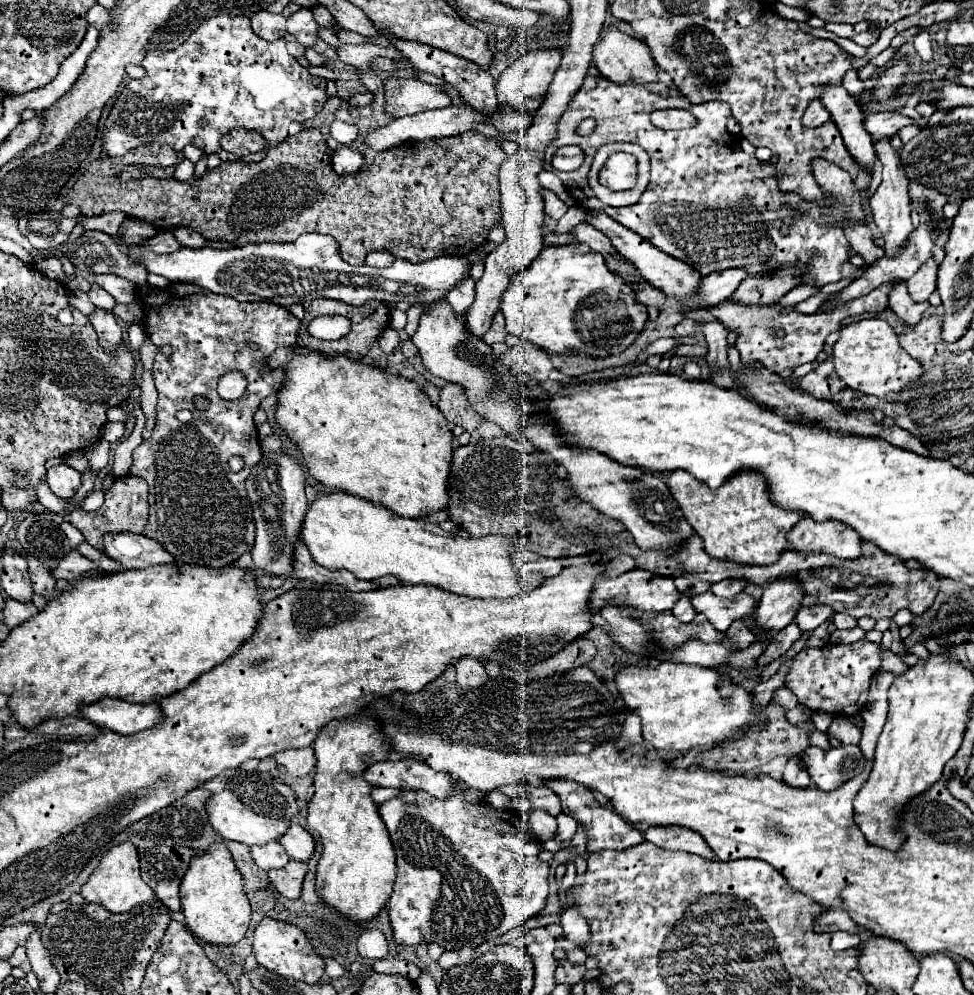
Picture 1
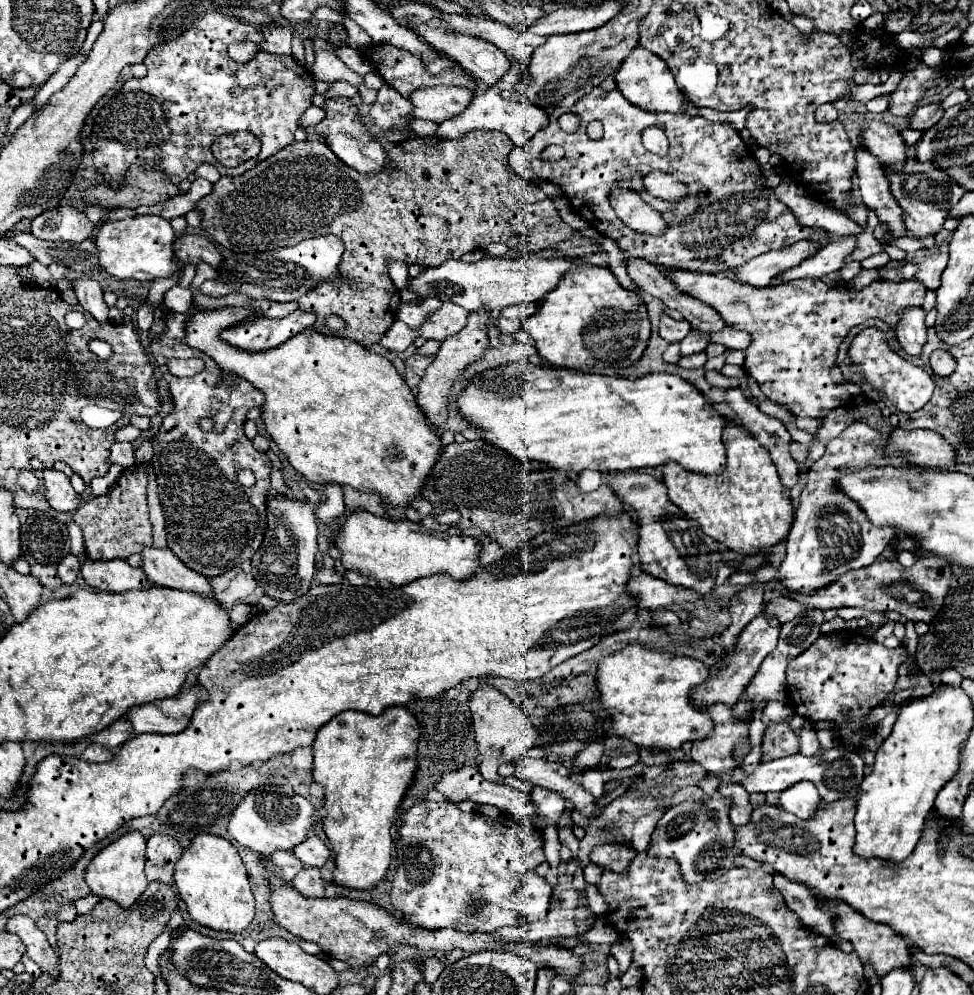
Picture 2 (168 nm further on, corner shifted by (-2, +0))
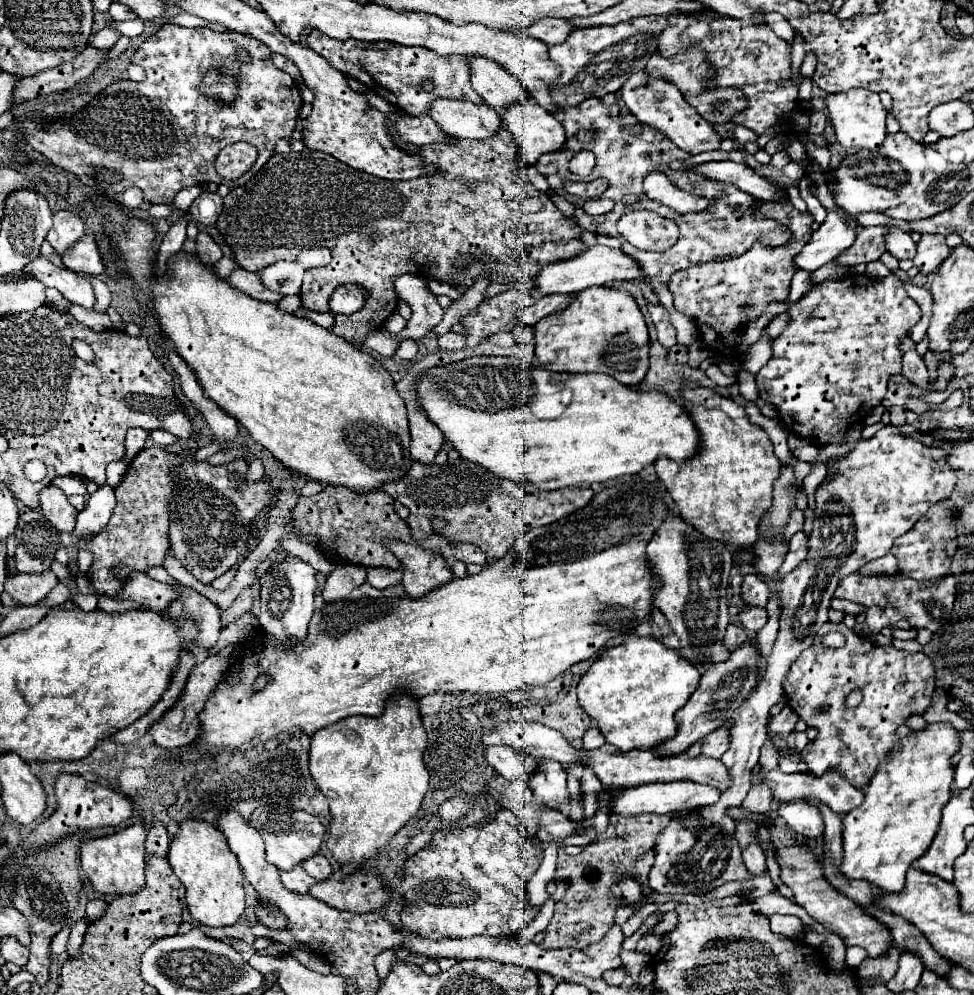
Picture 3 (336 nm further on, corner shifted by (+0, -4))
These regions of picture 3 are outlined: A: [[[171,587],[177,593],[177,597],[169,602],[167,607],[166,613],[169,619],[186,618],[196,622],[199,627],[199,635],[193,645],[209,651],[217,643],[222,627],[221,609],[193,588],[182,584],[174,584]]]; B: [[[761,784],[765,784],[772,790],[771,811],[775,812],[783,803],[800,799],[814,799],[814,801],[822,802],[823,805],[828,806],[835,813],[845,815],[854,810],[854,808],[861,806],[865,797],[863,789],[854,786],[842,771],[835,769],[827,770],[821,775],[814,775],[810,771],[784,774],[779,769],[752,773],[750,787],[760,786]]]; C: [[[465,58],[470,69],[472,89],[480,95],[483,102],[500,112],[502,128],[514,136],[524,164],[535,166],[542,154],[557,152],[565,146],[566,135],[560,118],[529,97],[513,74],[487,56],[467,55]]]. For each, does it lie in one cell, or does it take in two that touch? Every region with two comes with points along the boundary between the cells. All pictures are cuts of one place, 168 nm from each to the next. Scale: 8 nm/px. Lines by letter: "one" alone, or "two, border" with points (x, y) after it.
A: one
B: one
C: two, border (528, 96), (525, 101), (508, 104), (500, 112)

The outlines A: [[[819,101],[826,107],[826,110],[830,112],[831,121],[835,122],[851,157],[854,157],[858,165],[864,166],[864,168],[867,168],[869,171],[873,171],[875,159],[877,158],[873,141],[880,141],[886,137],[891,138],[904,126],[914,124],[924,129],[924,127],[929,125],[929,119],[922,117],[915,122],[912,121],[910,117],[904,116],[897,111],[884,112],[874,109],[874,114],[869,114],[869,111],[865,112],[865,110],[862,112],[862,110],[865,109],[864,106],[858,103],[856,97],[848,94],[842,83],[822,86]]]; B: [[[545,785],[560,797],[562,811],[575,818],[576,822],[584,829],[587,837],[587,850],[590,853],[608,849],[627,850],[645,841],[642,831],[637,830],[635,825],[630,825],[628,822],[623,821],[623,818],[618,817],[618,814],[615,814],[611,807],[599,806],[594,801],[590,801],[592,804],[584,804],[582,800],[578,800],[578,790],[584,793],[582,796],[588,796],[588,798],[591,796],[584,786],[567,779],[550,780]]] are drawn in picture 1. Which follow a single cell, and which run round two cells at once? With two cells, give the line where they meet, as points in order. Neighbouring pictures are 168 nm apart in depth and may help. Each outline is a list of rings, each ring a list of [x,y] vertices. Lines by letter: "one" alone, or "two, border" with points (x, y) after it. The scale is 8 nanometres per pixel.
A: two, border (866, 112), (862, 118), (861, 125), (872, 141)
B: one

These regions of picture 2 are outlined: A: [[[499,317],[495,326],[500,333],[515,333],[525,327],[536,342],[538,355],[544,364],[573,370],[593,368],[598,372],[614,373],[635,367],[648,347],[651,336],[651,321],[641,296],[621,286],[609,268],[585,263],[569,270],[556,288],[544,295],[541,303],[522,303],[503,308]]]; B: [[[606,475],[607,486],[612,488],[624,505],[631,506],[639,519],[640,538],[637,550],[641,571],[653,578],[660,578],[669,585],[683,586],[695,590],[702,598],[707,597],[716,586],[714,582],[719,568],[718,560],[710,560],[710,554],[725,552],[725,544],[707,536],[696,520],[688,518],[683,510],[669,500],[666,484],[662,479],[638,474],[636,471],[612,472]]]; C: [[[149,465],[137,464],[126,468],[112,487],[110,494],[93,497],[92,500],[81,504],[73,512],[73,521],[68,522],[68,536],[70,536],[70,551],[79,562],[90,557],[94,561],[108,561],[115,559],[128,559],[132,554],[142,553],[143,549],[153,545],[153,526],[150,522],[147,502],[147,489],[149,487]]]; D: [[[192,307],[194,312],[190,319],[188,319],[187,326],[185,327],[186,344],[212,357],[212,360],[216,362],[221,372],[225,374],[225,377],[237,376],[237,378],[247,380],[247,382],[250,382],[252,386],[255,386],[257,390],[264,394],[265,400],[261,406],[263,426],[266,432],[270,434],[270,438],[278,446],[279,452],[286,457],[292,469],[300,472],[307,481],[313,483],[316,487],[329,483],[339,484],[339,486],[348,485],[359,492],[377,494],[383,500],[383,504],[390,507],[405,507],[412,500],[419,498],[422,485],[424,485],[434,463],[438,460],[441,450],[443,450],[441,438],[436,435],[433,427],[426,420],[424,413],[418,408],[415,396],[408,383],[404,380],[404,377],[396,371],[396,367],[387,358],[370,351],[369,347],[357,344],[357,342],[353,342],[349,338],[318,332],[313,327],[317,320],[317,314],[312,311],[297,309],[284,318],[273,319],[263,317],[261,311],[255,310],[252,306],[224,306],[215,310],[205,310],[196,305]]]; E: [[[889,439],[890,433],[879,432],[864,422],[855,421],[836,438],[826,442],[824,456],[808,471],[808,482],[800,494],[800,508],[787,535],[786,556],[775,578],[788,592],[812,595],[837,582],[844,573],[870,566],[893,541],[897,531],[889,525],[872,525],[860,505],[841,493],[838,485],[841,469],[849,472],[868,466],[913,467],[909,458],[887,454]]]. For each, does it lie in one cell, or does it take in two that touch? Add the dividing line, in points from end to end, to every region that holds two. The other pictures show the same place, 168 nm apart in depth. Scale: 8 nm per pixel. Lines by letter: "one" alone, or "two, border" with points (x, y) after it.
A: two, border (537, 303), (536, 310), (524, 321), (525, 326)
B: one
C: two, border (73, 520), (80, 528), (83, 536), (83, 545), (88, 556)
D: two, border (261, 316), (227, 327), (220, 334), (226, 341), (243, 349), (268, 349), (312, 326)
E: one

